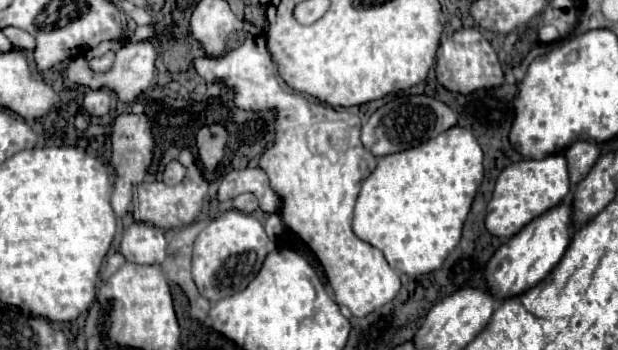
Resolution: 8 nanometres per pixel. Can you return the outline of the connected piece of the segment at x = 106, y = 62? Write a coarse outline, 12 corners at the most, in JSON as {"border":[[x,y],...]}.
{"border":[[109,51],[103,57],[89,61],[89,67],[97,73],[111,69],[115,53]]}

